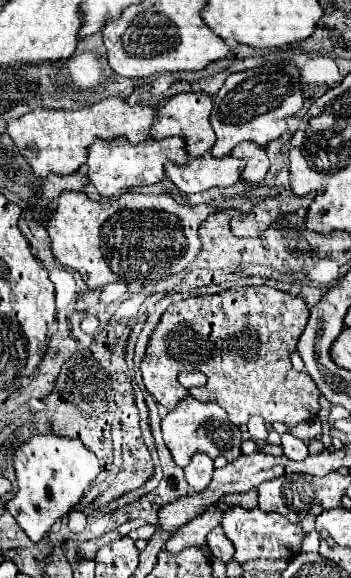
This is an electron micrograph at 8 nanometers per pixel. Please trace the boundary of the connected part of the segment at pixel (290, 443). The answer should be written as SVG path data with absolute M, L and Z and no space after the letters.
M290 433L282 435L282 447L284 455L292 461L304 461L304 457L308 457L308 445Z

